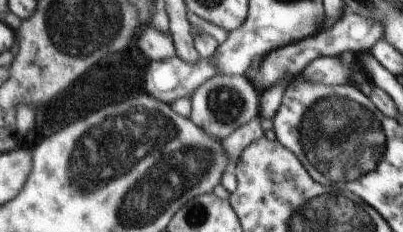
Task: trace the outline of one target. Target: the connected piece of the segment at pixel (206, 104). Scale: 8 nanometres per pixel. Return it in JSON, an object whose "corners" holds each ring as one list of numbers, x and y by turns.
{"corners":[[219,74,203,83,191,96,190,119,212,139,224,140,251,119,260,117,260,95,248,76]]}

